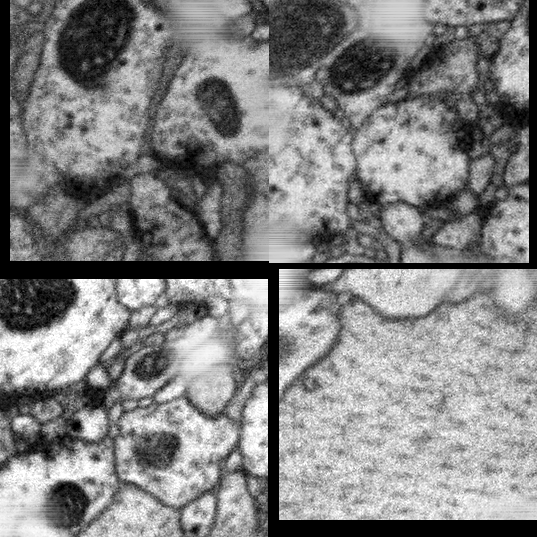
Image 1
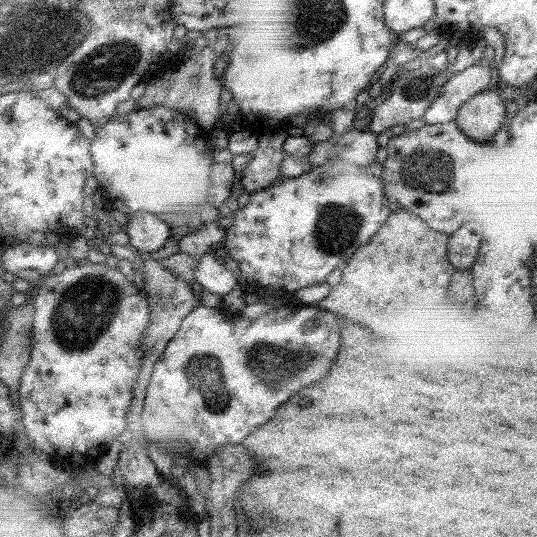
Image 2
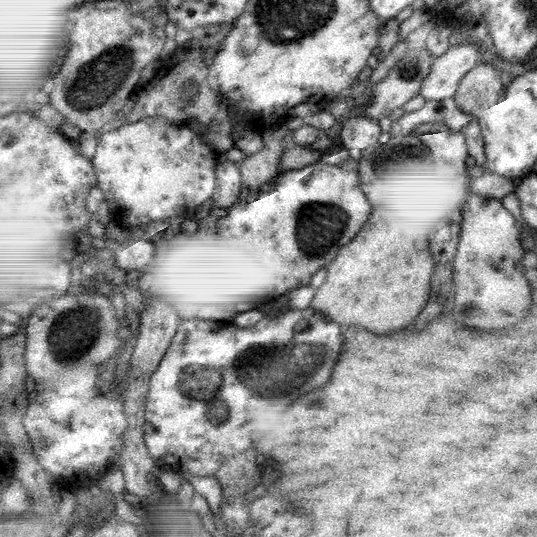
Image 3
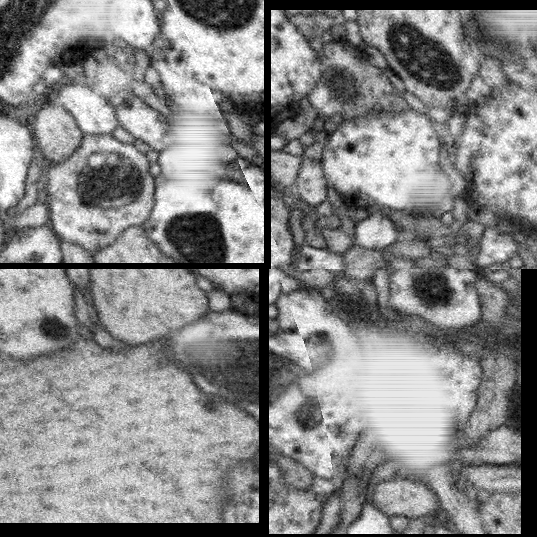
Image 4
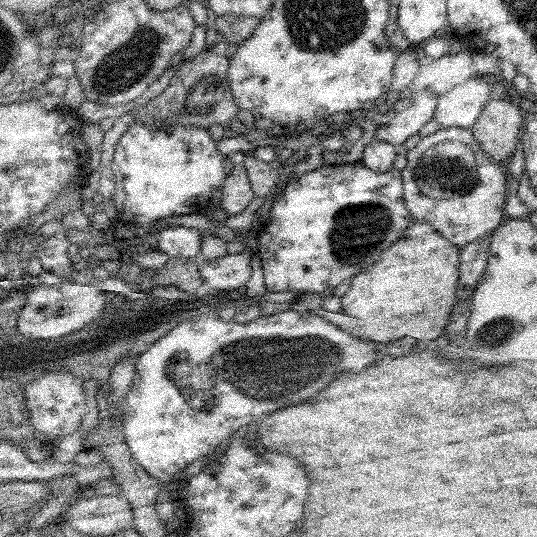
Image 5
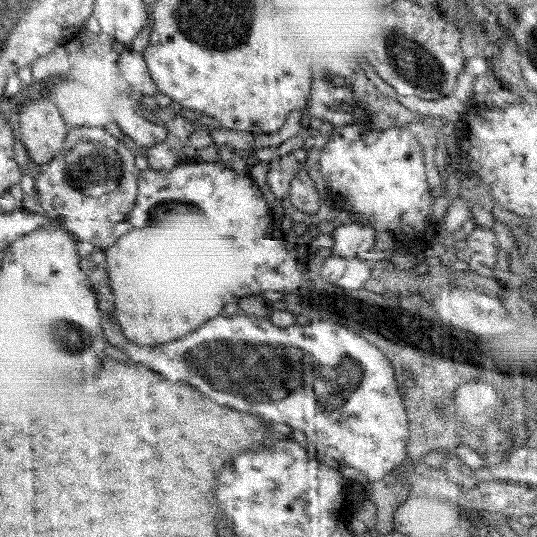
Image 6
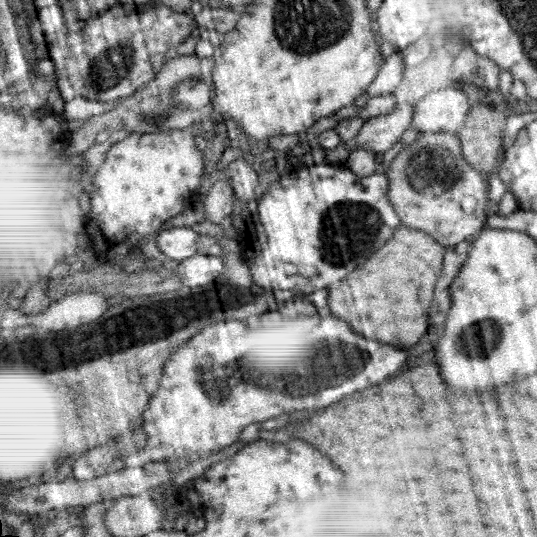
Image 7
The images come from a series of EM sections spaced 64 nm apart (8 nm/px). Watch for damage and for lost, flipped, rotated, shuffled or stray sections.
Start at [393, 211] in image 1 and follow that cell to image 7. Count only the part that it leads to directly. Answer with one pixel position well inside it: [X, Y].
[180, 243]

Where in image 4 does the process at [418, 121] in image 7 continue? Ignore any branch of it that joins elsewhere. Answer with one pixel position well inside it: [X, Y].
[94, 116]

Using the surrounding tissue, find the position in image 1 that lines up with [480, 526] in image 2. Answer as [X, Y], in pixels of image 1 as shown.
[490, 509]

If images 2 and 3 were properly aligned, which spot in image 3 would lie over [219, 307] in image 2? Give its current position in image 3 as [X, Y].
[209, 318]

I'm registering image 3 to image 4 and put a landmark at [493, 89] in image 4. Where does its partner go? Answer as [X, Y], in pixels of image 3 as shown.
[37, 115]

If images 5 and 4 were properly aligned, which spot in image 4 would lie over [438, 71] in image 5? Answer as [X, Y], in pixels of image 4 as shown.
[116, 80]

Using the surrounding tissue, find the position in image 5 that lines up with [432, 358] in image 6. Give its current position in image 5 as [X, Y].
[100, 355]

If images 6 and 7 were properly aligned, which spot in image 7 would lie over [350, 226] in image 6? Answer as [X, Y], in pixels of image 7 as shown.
[174, 228]

